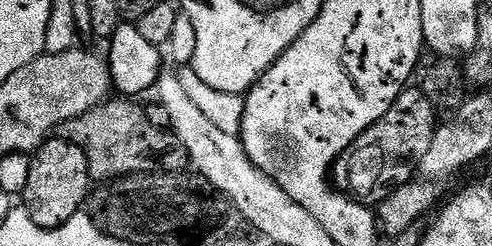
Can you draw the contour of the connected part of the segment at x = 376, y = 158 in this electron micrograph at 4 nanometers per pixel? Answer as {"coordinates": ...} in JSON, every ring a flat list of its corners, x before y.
{"coordinates":[[420,89,402,91,399,98,391,105,391,109,387,109,387,113,383,113,383,117,379,117,379,121,375,121,375,125,368,127,337,158,331,168,331,182,334,188,341,194,366,205,376,205,384,201,395,189,410,182,418,174,418,167,423,160,423,155,430,148,433,134,439,126,437,115,439,116,438,108,433,106,432,101]]}

